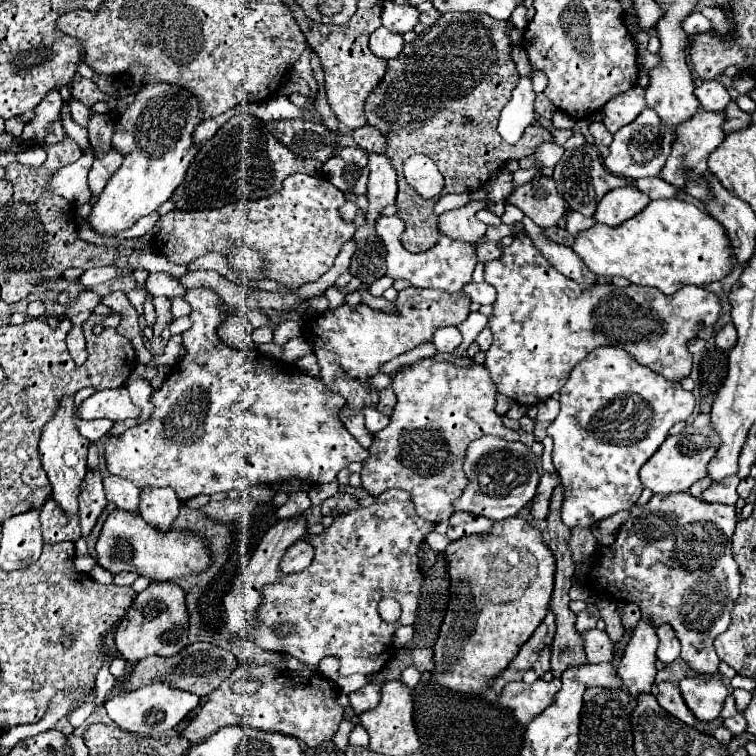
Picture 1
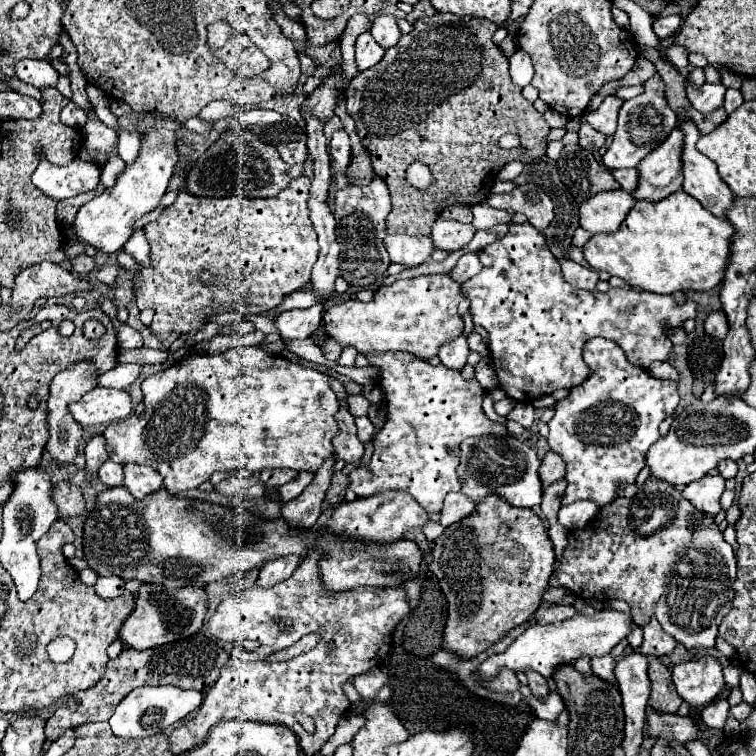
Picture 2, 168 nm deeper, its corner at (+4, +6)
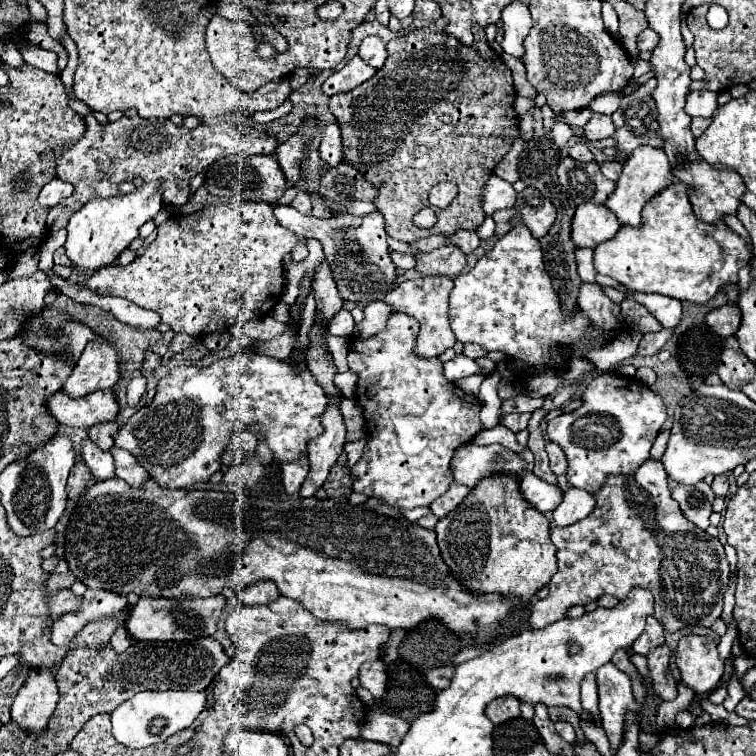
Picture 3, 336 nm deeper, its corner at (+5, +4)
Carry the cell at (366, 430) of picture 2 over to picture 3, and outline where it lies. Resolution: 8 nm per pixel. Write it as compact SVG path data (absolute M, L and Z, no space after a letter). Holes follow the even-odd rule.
M366 435L360 437L360 439L356 439L356 441L348 441L348 443L344 445L344 453L348 455L348 469L362 457L364 447L366 447Z

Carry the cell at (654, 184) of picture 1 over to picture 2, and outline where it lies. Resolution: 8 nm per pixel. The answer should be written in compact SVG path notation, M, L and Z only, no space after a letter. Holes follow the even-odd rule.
M615 169L611 171L611 175L625 191L633 191L637 187L637 169Z

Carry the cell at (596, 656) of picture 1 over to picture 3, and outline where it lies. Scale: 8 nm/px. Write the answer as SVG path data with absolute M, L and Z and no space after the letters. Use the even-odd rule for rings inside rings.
M606 663L596 671L598 681L598 695L600 695L600 715L602 715L602 729L608 733L612 743L612 751L622 743L624 731L624 713L636 711L640 713L638 703L632 697L630 677L620 671L614 663Z

